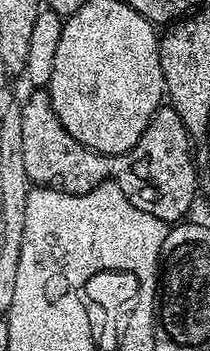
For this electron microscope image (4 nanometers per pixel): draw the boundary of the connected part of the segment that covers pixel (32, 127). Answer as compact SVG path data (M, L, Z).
M36 90L31 94L33 96L20 108L18 139L22 162L33 185L82 194L110 178L111 183L116 184L126 198L130 198L130 202L139 204L142 210L150 214L160 212L160 156L180 156L180 140L190 140L189 132L175 109L161 106L154 118L150 118L142 138L138 138L133 148L117 156L103 156L66 134L62 122L58 122L58 114L54 114L52 99L47 91Z

